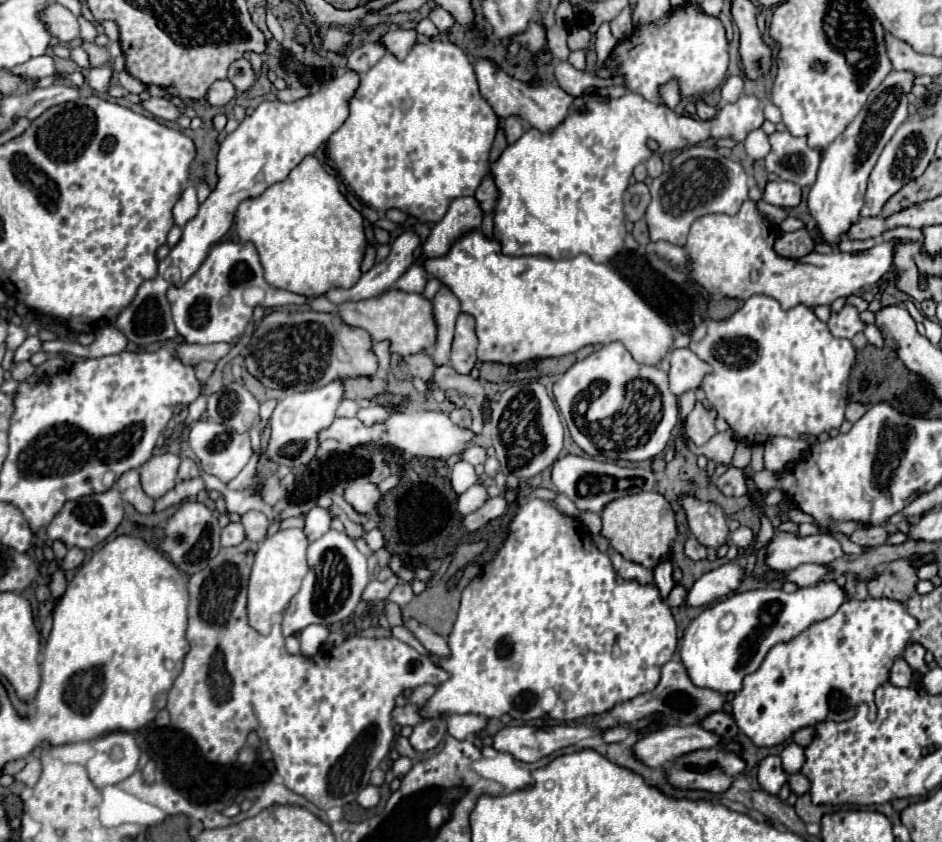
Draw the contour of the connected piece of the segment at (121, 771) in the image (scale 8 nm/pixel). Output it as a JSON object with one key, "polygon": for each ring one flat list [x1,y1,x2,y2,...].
{"polygon":[[113,732,93,740,93,758,87,762,87,772,97,788,105,788,129,778,137,770,139,746,127,732]]}

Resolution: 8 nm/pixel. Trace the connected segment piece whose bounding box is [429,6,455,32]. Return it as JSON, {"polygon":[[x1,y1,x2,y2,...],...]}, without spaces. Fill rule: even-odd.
{"polygon":[[435,6,435,8,429,12,429,18,435,22,435,26,439,28,439,32,449,30,449,28,451,28,449,22,455,22,455,20,451,18,451,14,447,14,447,10,443,10,441,6]]}

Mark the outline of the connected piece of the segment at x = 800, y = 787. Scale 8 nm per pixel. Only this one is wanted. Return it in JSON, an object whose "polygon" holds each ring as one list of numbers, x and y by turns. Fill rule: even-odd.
{"polygon":[[795,772,795,774,789,776,789,786,791,786,791,792,801,796,801,794,805,794,809,790,809,780,801,772]]}

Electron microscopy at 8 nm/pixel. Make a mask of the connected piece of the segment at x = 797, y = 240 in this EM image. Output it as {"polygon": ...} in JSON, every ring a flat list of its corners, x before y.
{"polygon":[[797,230,797,232,789,232,777,238,775,242,775,250,781,256,787,258,801,258,805,254,809,254,813,250,813,240,811,240,811,230]]}

